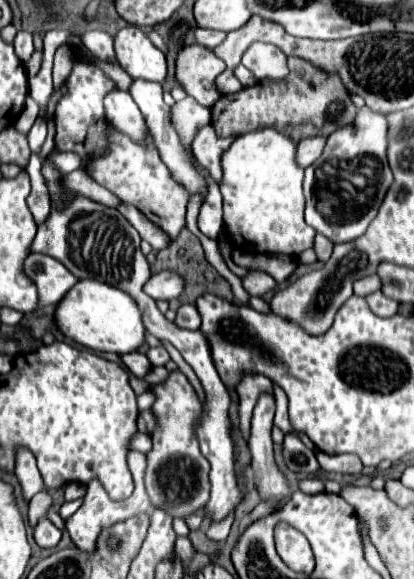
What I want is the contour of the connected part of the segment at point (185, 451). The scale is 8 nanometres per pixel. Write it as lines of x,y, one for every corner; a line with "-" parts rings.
179,370
169,372
165,382
149,386
149,392
155,396
151,410
153,416
157,416
157,428
151,432
153,448
145,454
147,496
153,506
169,512
173,518
185,520
209,502
209,462
201,456
197,436
193,436
193,424
197,424
197,410
201,410
201,402
187,376

